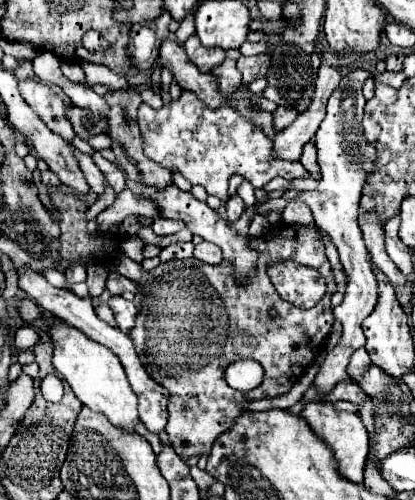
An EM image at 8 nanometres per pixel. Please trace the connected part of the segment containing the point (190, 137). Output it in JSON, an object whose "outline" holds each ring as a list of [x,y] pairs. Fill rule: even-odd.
{"outline":[[[183,91],[179,99],[165,103],[159,111],[151,109],[147,103],[143,103],[139,107],[139,129],[141,129],[141,139],[145,145],[145,155],[159,163],[161,167],[169,169],[171,173],[179,171],[185,179],[189,179],[191,183],[199,183],[201,187],[205,187],[205,191],[209,195],[217,195],[219,199],[227,201],[227,181],[231,175],[243,175],[255,189],[261,189],[265,183],[269,183],[273,177],[283,177],[283,179],[299,179],[305,177],[307,171],[299,161],[285,161],[285,159],[277,159],[273,157],[273,143],[261,133],[257,131],[257,127],[249,125],[241,113],[237,113],[231,107],[221,107],[221,109],[209,109],[203,101],[199,101],[199,97],[195,97],[189,91]]]}

